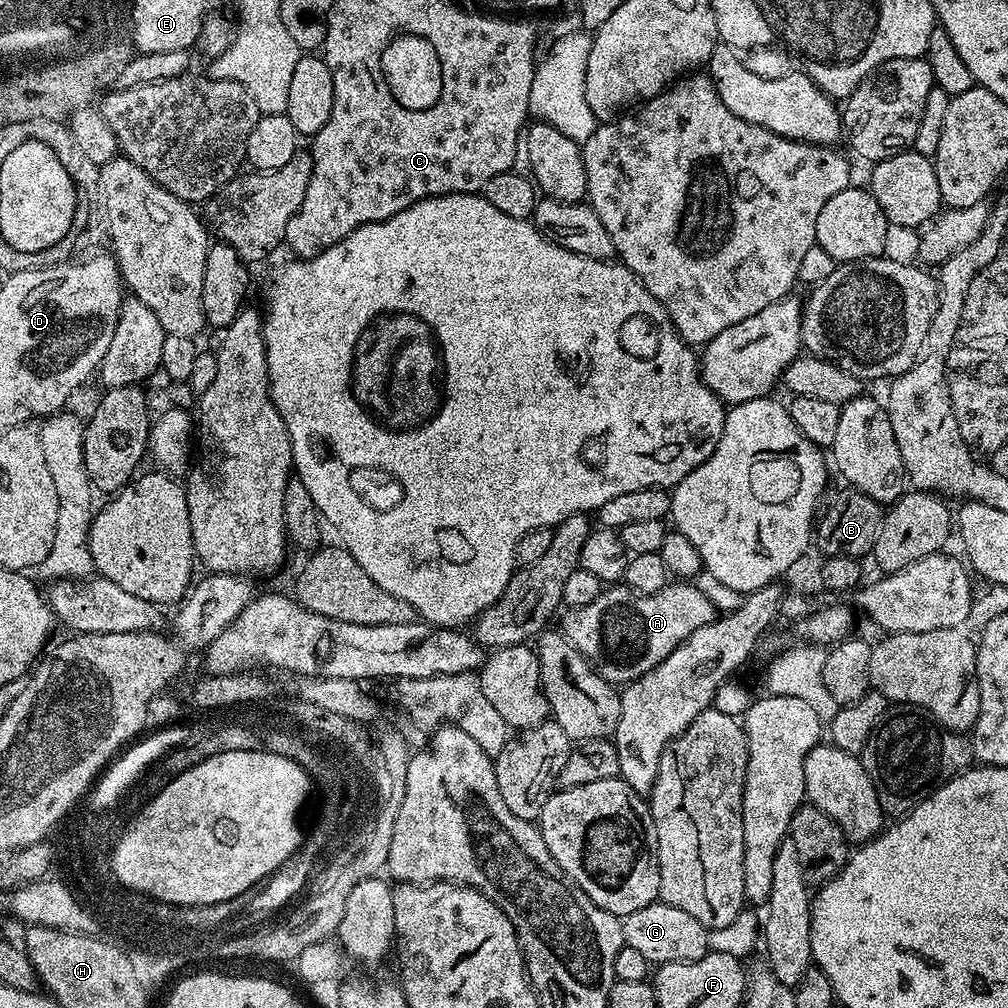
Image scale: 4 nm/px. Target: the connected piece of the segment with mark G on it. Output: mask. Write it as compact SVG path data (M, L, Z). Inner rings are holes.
M657 902L642 910L634 910L634 914L623 917L622 923L625 945L640 951L642 958L646 958L652 966L694 962L710 951L709 929L704 928L702 922L698 922L698 918L678 910L678 906Z

